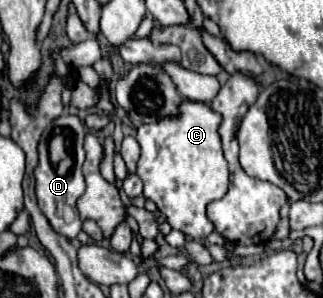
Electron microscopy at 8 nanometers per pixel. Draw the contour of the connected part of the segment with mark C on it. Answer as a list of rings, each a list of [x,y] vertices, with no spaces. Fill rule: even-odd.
[[[184,100],[180,106],[178,118],[162,118],[154,124],[144,124],[138,128],[138,134],[136,134],[136,140],[142,148],[136,174],[144,182],[144,198],[152,200],[158,206],[160,214],[166,216],[168,224],[174,230],[184,232],[192,240],[206,240],[216,230],[214,224],[208,220],[206,206],[212,200],[220,200],[228,192],[228,164],[222,156],[222,144],[218,136],[220,120],[222,120],[220,114],[212,112],[208,104]]]

